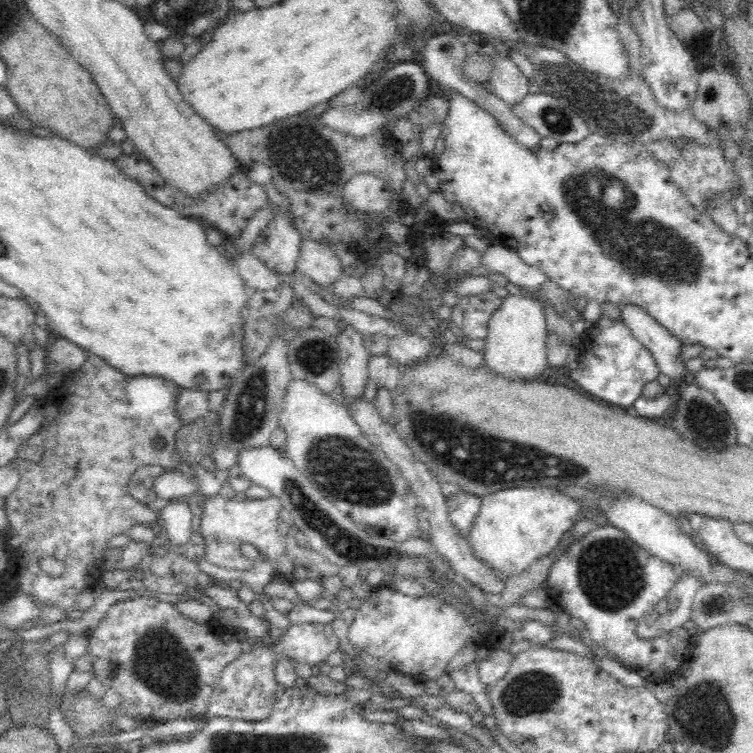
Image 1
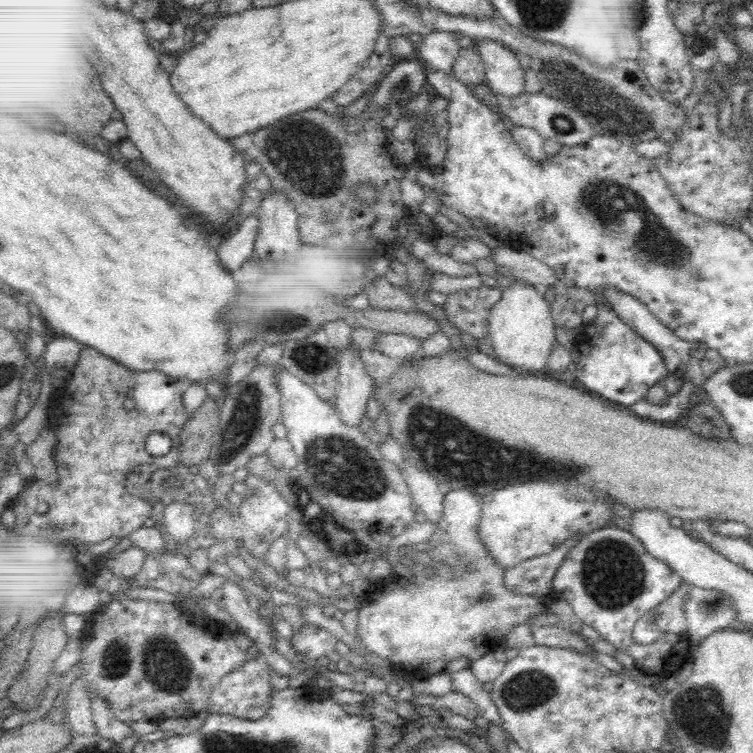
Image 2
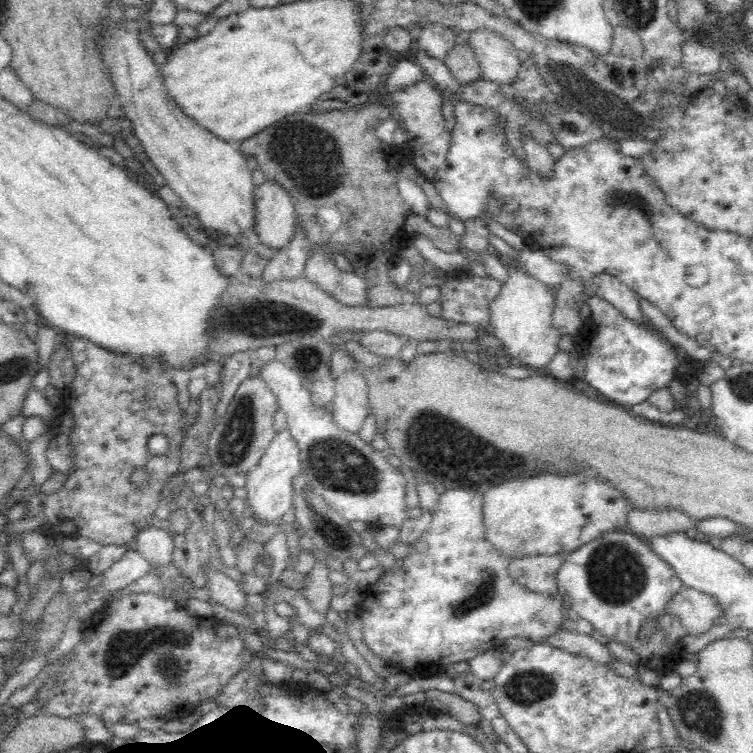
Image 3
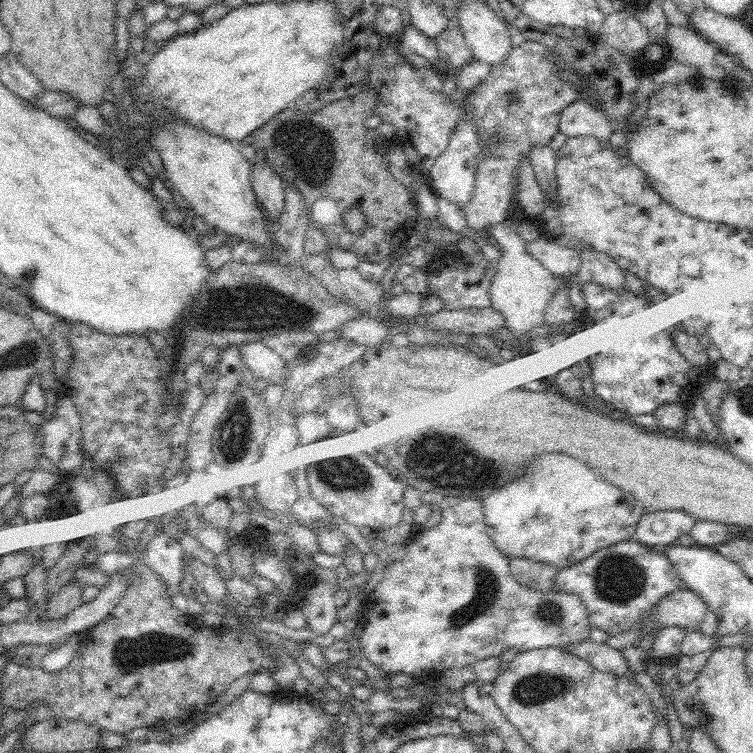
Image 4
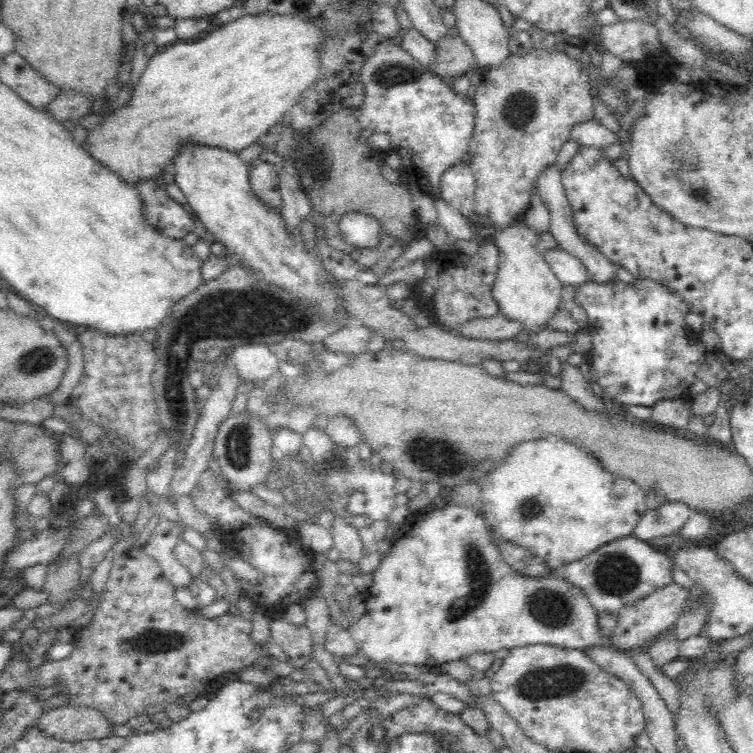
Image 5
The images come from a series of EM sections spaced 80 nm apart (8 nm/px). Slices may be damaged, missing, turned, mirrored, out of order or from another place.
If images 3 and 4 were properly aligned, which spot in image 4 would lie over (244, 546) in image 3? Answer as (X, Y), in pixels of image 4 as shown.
(247, 554)

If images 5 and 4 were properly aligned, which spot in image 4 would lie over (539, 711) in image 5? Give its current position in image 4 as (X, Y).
(540, 715)

